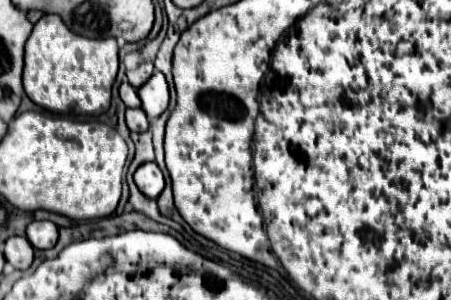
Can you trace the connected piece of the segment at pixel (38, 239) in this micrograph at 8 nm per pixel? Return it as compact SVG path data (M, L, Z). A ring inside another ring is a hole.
M31 222L27 226L27 238L33 248L49 250L57 244L57 226L53 222Z

